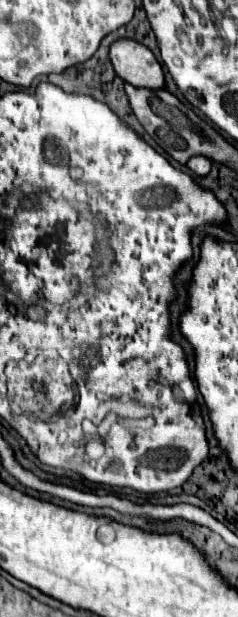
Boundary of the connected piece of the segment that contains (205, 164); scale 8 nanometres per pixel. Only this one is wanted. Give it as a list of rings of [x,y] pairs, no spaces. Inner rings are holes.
[[[192,157],[192,159],[188,161],[188,167],[190,167],[196,175],[204,177],[204,175],[210,173],[210,169],[212,169],[212,161],[206,159],[206,157]]]

